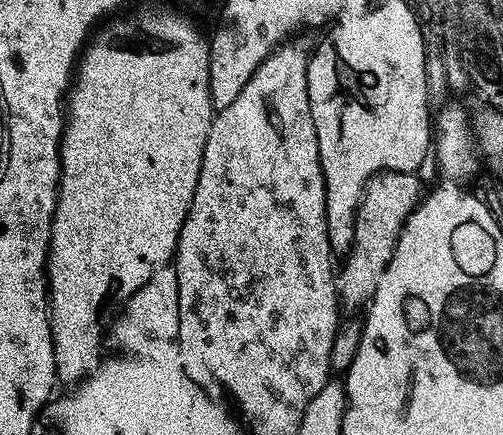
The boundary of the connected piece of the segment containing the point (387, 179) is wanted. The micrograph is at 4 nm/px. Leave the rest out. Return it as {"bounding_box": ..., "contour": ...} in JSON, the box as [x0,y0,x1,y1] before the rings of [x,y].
{"bounding_box":[338,170,422,307],"contour":[[[385,170],[375,174],[364,188],[364,197],[356,212],[356,241],[346,255],[344,270],[338,274],[338,294],[345,303],[363,307],[373,292],[381,289],[380,278],[385,277],[388,261],[396,250],[400,228],[422,201],[419,173]]]}

